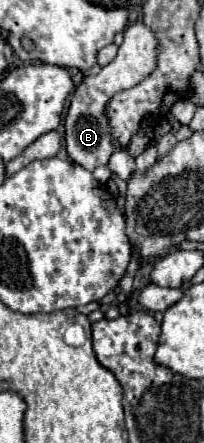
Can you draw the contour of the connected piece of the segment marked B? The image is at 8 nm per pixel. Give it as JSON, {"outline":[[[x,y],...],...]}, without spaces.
{"outline":[[[141,21],[129,25],[123,33],[123,43],[119,45],[117,57],[109,65],[101,67],[97,75],[83,77],[81,85],[75,89],[71,107],[65,117],[65,147],[69,157],[81,167],[85,167],[87,171],[93,171],[99,165],[107,165],[109,157],[119,149],[119,143],[115,143],[111,137],[111,123],[105,115],[107,103],[111,95],[115,95],[117,91],[135,87],[155,69],[157,45],[159,41],[147,25],[143,25]]]}

